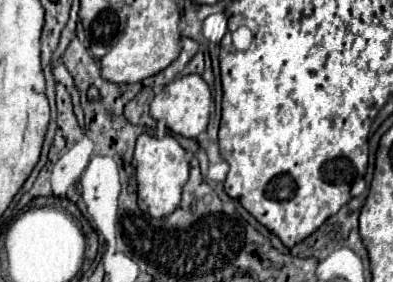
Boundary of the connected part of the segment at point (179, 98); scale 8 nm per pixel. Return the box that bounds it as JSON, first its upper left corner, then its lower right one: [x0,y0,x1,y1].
[151,75,211,139]

